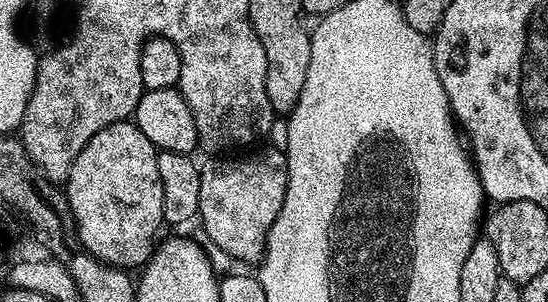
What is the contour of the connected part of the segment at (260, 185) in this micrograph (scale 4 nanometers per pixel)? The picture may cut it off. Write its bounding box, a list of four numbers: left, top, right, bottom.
[198,149,288,262]

